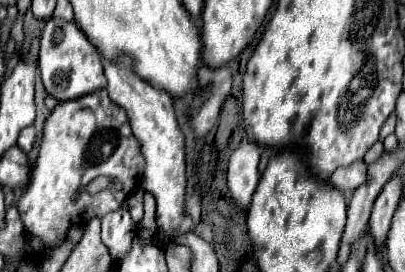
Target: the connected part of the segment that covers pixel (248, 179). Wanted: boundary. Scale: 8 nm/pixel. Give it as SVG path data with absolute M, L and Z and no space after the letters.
M242 140L240 146L230 156L228 164L228 190L234 204L242 210L248 210L252 194L258 186L258 160L260 148L248 140Z

